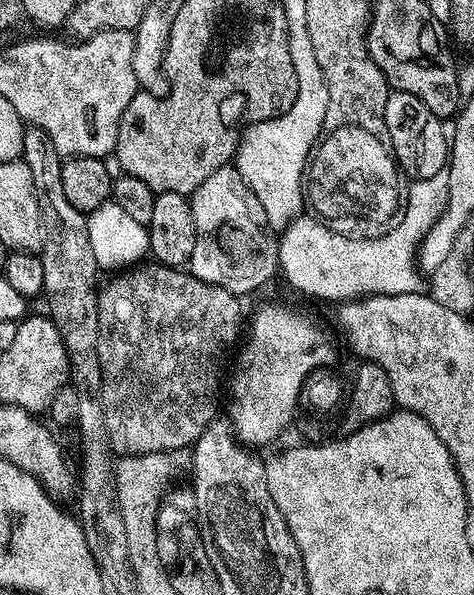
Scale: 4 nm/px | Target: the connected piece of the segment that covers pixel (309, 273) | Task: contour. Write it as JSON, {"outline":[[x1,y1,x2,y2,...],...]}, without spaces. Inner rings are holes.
{"outline":[[443,172,411,181,400,224,379,238,349,238,332,232,313,216,295,218,280,234,278,264,281,277,286,277,287,284,302,294,331,298,338,303,376,294,423,293,424,274,416,261,418,249,425,234,445,212,449,202,448,178]]}

